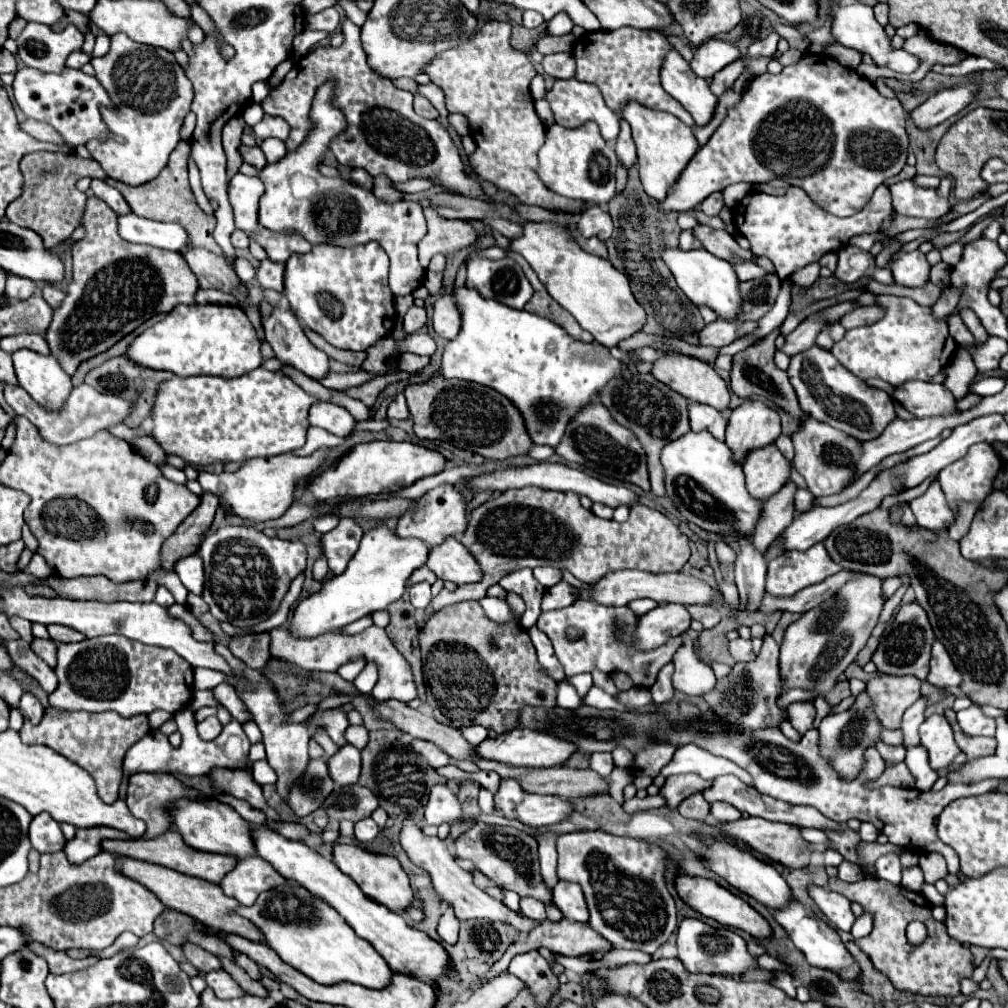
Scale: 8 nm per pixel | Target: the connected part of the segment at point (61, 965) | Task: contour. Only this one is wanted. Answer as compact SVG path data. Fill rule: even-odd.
M29 943L29 949L43 957L49 965L49 973L55 975L63 975L63 973L73 973L73 971L81 971L89 965L93 965L97 961L97 957L87 957L87 959L71 959L67 957L67 953L57 953L57 951L47 951L47 947L41 947L41 943Z

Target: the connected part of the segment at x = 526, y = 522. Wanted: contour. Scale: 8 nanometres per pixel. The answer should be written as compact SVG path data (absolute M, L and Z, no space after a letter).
M541 487L507 489L505 493L501 493L501 497L489 499L487 503L483 503L475 511L471 511L469 527L459 537L459 541L469 549L469 553L483 567L483 581L467 585L467 587L457 587L455 591L443 589L431 601L427 611L423 611L423 617L419 617L421 619L419 629L425 625L425 621L431 615L435 615L437 611L441 611L447 605L453 605L459 601L469 601L469 599L475 599L475 601L483 599L491 585L499 583L501 577L505 577L513 571L519 571L523 567L531 567L531 569L539 567L539 565L557 567L557 569L565 569L565 571L573 573L583 583L597 583L609 571L619 571L619 569L639 569L639 571L647 571L647 573L681 571L691 555L689 537L685 533L681 533L677 529L677 525L669 517L659 513L657 509L651 509L651 507L645 507L639 503L639 505L631 507L629 519L625 523L617 523L613 519L607 521L607 519L601 519L601 517L593 515L591 511L587 511L579 503L579 497L571 491L563 493L563 491L549 491L549 489L541 489Z

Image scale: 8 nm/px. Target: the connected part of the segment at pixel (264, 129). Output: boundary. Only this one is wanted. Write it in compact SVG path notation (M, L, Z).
M265 115L263 121L259 121L253 127L253 131L255 131L255 137L261 139L261 141L263 139L269 139L269 137L277 137L277 139L285 141L289 127L287 127L287 121L285 119L275 119L271 115Z

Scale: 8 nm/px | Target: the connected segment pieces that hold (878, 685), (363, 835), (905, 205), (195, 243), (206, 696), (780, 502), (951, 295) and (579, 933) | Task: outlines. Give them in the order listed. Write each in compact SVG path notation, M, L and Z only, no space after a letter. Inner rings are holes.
M879 675L867 683L876 716L885 729L899 729L903 713L921 697L919 687L919 679L893 675Z
M371 817L361 819L361 821L355 823L355 839L361 841L361 843L373 841L379 833L381 833L381 827L379 827Z
M911 179L891 185L889 191L893 197L893 213L897 215L937 219L937 217L943 217L951 209L949 199L941 197L937 189L919 187Z
M181 141L179 147L171 153L171 159L167 163L167 167L149 183L131 187L119 181L113 181L111 177L107 177L105 181L119 189L121 195L125 197L125 201L129 203L129 207L133 209L135 215L145 217L145 219L153 219L153 221L167 221L167 223L179 223L185 227L185 231L189 233L191 239L191 247L205 247L211 253L217 253L221 257L225 257L225 253L221 251L221 247L215 247L215 239L213 239L213 229L215 229L215 219L211 219L209 215L205 215L193 197L193 191L189 187L189 179L187 179L187 157L189 157L189 141Z
M195 691L193 699L191 699L191 703L189 703L189 709L191 709L191 711L197 711L197 709L201 709L201 707L205 707L205 705L219 707L219 703L213 699L211 691Z
M793 481L779 491L779 495L773 495L773 499L767 499L763 503L761 517L755 525L755 535L753 543L759 547L759 551L767 551L767 547L783 533L783 529L791 523L795 517L795 505L793 505L793 495L795 495L795 485Z
M945 287L943 289L943 295L939 297L939 301L931 307L933 309L933 315L935 317L949 315L957 307L957 301L959 301L959 291L955 291L953 287Z
M549 919L539 923L535 929L531 929L525 937L517 939L515 943L511 943L511 947L505 951L505 955L491 967L491 971L483 977L483 979L477 979L477 985L493 979L495 975L507 971L509 967L509 961L517 955L517 953L523 953L523 951L531 951L531 949L549 949L551 953L557 953L557 955L567 955L567 957L579 957L579 955L585 955L585 953L595 953L595 951L609 951L611 947L607 947L607 941L599 939L599 935L595 935L595 931L591 931L589 925L583 925L583 923L575 923L575 921L569 921L569 919L561 919L559 923L551 923Z

